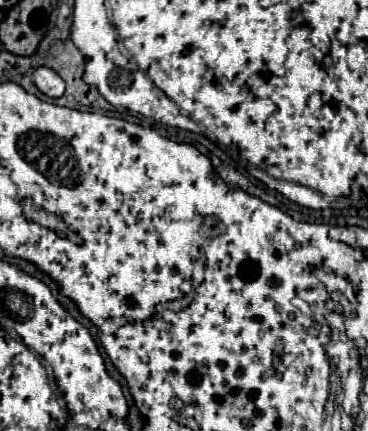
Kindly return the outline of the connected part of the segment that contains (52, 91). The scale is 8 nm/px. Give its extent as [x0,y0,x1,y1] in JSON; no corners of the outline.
[33,66,65,98]

